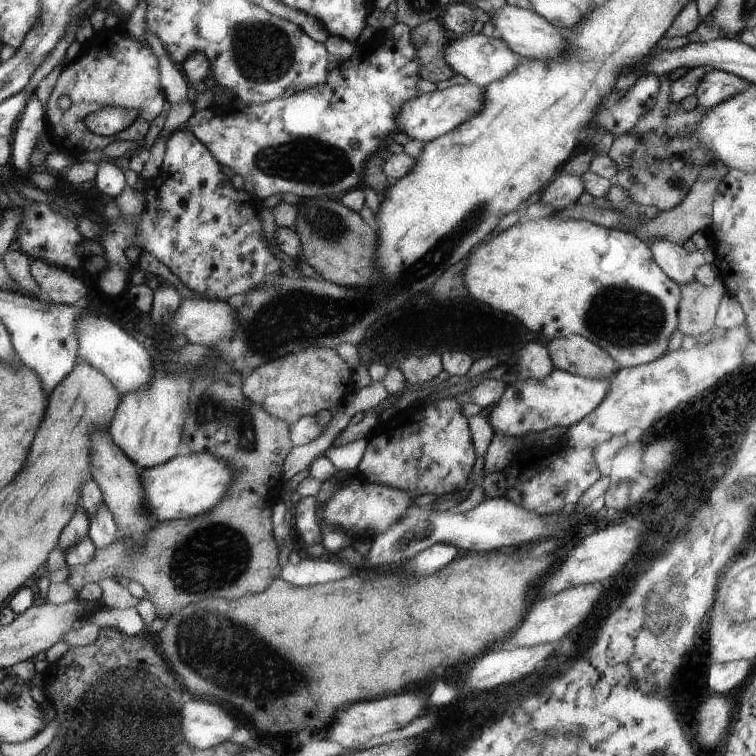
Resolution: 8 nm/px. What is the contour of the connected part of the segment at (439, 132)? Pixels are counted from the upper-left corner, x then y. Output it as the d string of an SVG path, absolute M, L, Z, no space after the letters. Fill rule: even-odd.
M469 81L443 90L436 89L434 92L420 93L409 101L397 115L399 132L407 134L410 139L421 140L423 143L449 133L472 117L476 117L484 109L487 96L483 88Z

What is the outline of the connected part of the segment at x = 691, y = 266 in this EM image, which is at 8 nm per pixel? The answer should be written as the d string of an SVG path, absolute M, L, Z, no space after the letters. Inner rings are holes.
M665 240L653 242L651 245L648 243L648 246L661 269L679 285L687 285L696 280L694 278L696 269L704 265L714 266L717 257L712 248L689 252L683 245Z

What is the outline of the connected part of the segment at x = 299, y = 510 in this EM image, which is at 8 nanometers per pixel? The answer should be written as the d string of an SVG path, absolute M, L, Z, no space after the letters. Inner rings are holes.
M315 496L302 497L295 507L299 538L304 540L307 546L322 543L323 534L317 519L317 498Z

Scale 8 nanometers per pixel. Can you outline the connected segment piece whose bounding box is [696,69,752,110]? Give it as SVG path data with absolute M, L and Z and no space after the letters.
M710 69L698 86L697 104L710 110L721 102L744 92L751 84L735 74Z

